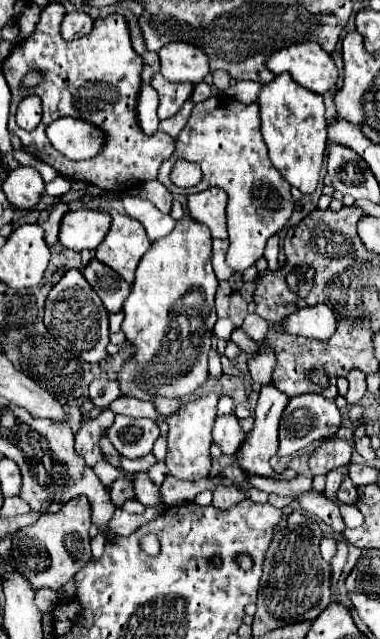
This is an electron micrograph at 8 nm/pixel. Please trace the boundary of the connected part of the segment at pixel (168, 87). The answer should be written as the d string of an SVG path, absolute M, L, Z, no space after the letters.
M155 74L155 78L151 80L151 86L159 92L159 118L161 120L175 116L179 108L183 106L183 102L191 98L191 92L193 92L191 82L175 84L175 82L165 80L161 74Z

